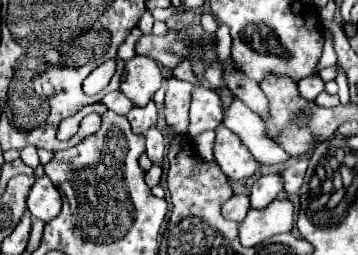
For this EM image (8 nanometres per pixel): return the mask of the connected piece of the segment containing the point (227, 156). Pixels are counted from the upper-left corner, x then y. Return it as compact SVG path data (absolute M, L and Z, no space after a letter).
M224 124L216 128L214 160L222 168L222 172L232 180L248 178L256 170L262 168L262 164L254 160L254 156L248 152L242 140L232 130L228 130Z

